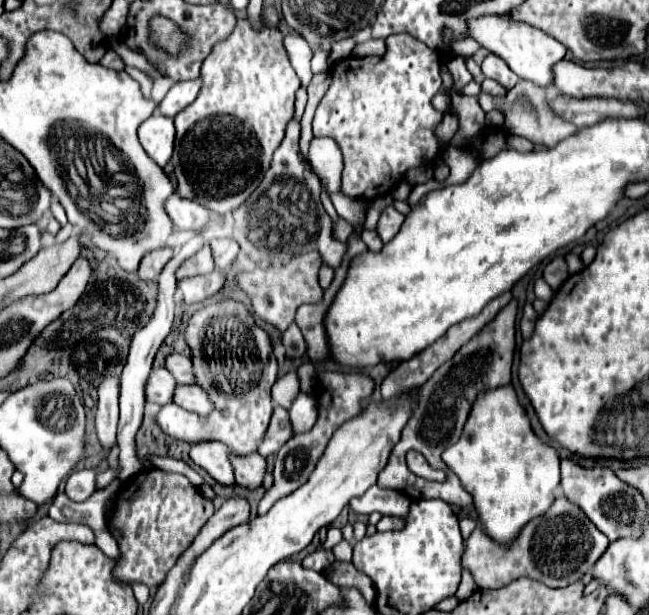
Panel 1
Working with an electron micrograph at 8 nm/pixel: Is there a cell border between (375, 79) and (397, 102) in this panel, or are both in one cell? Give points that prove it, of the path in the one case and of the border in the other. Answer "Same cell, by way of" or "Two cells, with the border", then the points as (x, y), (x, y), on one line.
Same cell, by way of (372, 88)

